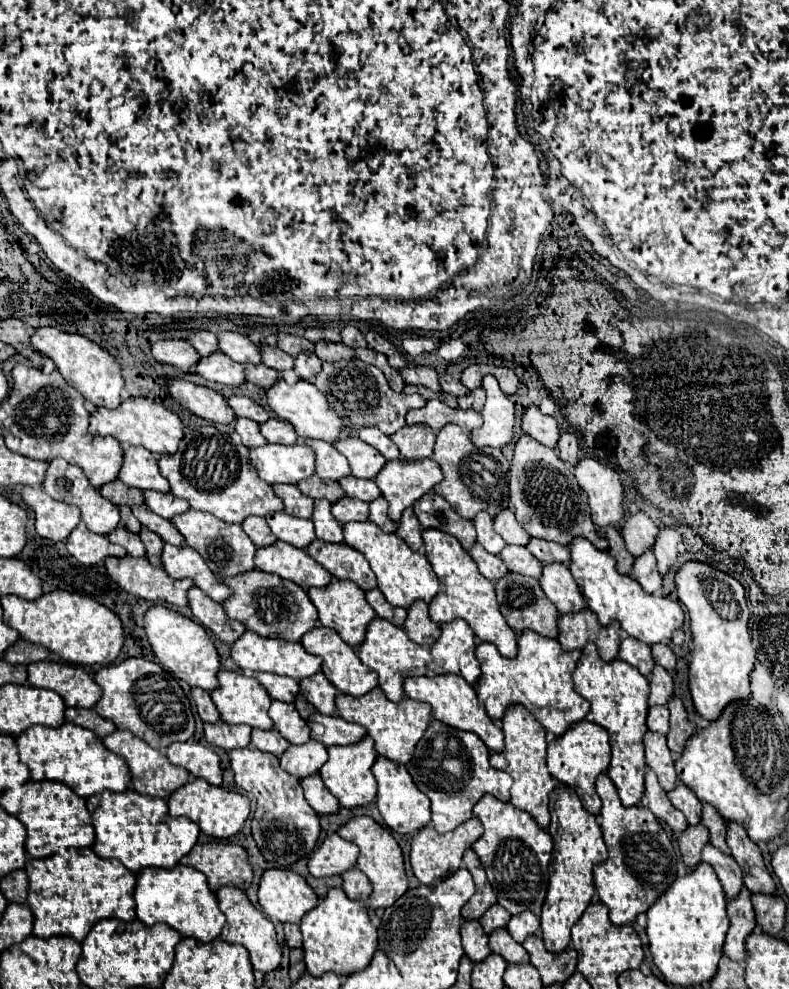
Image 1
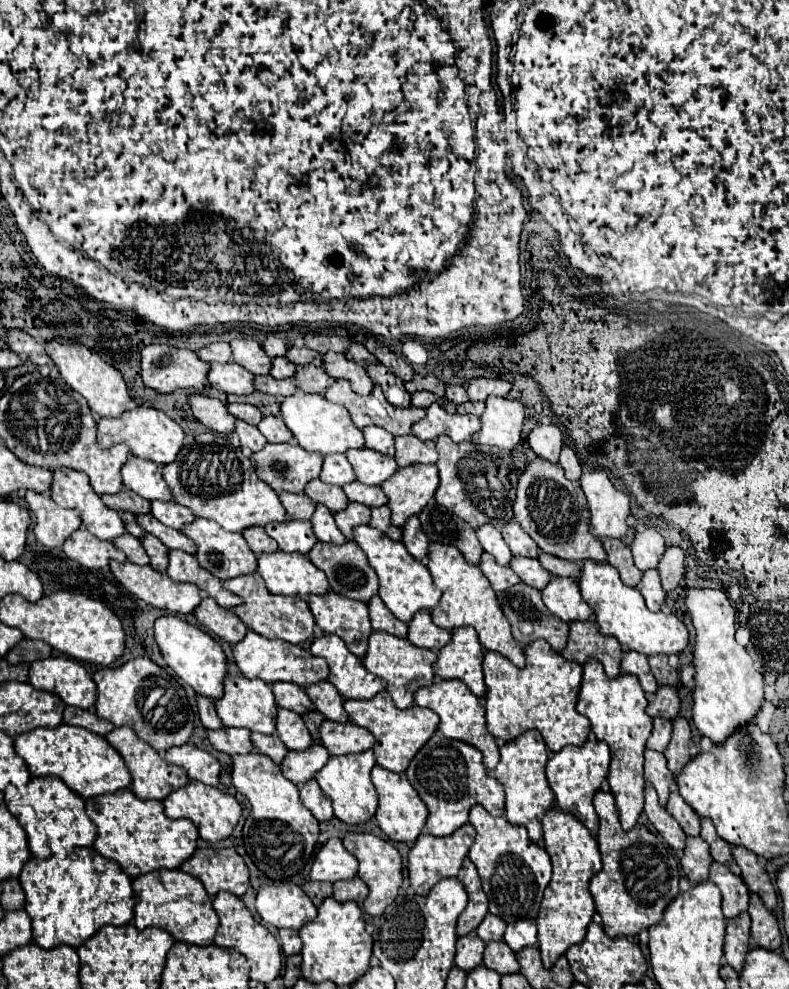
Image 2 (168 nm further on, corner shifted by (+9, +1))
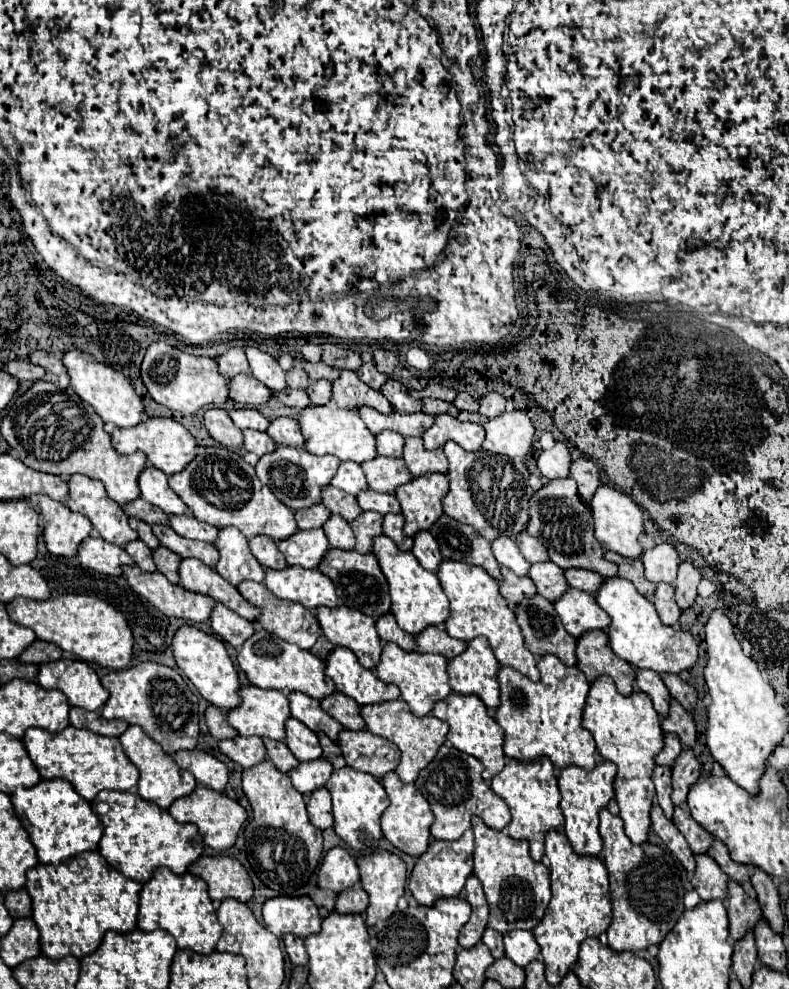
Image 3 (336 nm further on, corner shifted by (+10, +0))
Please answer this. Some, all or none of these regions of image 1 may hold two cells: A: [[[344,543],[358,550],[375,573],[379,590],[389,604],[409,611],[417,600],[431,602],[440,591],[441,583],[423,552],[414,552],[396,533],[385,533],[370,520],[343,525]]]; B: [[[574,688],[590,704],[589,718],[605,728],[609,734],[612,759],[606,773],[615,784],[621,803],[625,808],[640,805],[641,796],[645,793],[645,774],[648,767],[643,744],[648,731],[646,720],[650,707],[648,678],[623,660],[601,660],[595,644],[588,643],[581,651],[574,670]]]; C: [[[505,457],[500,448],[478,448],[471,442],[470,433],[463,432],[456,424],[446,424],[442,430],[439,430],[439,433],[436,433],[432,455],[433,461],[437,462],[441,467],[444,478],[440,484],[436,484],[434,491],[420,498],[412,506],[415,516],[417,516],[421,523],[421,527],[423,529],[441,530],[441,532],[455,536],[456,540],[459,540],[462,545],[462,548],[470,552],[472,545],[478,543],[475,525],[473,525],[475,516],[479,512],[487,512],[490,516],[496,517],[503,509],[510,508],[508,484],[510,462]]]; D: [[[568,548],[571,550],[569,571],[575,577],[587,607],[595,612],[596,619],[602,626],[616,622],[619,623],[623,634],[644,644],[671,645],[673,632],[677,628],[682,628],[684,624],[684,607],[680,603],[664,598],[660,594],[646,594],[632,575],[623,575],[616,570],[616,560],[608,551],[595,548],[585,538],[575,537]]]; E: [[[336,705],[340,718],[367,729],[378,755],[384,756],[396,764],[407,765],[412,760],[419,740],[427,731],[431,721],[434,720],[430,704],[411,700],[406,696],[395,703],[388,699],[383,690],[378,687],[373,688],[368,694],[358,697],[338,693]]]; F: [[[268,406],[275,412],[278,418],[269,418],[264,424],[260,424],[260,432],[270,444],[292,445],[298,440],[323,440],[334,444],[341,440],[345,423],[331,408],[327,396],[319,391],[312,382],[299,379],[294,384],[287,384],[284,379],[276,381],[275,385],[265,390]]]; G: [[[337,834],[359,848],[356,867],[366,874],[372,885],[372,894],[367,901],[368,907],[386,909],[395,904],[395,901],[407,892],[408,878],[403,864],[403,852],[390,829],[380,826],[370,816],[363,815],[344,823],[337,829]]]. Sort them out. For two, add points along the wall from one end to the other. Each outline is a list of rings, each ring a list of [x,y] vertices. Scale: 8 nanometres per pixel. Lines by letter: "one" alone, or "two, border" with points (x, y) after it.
A: one
B: one
C: two, border (434, 491), (445, 499), (460, 515), (472, 521)
D: one
E: one
F: two, border (278, 417), (291, 424), (299, 439)
G: one

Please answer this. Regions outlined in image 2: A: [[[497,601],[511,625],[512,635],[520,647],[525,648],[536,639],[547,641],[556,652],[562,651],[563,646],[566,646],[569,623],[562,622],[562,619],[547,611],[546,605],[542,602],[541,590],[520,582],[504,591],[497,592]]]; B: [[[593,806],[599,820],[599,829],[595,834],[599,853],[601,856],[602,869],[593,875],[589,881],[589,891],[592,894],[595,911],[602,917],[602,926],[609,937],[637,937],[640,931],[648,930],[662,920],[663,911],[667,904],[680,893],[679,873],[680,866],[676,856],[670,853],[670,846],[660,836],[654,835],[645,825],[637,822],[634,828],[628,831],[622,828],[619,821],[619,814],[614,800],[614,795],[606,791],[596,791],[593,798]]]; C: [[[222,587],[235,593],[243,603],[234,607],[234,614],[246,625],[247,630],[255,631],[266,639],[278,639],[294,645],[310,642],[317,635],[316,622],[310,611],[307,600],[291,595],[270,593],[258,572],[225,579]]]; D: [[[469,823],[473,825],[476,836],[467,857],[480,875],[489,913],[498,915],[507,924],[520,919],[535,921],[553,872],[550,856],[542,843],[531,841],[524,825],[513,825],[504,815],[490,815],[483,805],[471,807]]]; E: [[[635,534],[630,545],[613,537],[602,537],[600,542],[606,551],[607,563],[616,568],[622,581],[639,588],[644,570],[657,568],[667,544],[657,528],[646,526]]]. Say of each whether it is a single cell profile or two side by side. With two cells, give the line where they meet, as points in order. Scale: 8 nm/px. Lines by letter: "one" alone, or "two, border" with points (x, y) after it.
A: one
B: one
C: one
D: one
E: two, border (629, 545), (633, 563), (642, 572)

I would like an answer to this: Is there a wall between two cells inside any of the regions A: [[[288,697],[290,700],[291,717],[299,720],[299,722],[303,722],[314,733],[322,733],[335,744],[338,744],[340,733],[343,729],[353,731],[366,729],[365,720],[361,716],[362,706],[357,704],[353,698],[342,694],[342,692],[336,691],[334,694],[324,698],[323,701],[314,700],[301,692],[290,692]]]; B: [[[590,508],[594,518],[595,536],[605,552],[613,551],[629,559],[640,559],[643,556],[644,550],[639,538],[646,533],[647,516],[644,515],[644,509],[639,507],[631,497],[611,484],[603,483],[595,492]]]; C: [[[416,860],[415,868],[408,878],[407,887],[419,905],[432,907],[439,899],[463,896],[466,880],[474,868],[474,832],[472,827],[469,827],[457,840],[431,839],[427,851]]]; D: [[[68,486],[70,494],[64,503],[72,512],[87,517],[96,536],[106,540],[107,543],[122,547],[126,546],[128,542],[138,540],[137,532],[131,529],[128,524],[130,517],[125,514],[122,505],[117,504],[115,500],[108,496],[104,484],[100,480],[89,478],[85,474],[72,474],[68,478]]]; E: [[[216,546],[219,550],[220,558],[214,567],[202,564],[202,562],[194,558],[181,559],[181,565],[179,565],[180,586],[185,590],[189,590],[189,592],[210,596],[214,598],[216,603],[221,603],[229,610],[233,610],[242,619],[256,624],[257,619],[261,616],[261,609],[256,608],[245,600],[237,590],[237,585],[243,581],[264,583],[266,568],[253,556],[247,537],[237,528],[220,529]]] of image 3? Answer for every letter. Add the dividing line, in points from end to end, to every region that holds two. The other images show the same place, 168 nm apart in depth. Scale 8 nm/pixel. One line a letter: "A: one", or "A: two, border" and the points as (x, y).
A: two, border (320, 701), (320, 705), (344, 728)
B: one
C: one
D: one
E: two, border (214, 567), (223, 578), (236, 587)

